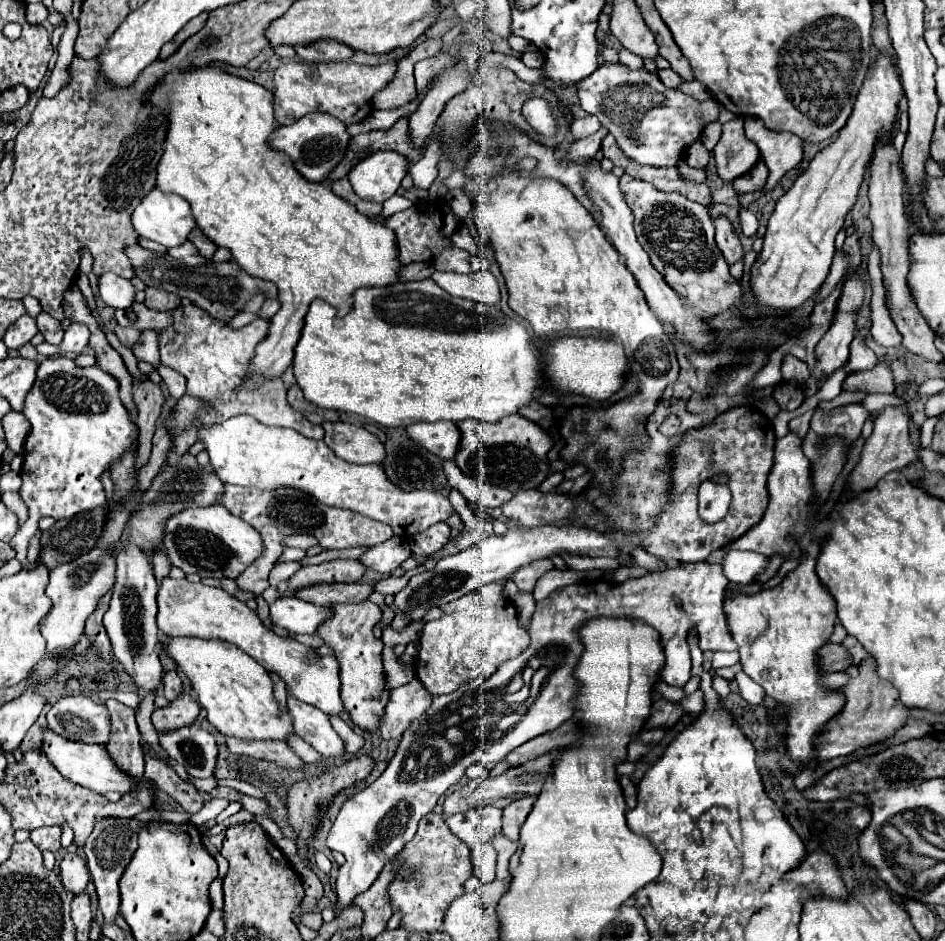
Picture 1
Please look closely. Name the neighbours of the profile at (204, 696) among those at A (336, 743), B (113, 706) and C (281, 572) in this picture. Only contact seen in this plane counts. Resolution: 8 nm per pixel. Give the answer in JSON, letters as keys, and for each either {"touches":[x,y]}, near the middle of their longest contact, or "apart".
{"A":{"touches":[290,720]},"B":"apart","C":"apart"}

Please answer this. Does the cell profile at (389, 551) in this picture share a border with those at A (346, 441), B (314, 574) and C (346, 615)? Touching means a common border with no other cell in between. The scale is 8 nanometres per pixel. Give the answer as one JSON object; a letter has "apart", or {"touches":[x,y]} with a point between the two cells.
{"A":"apart","B":{"touches":[364,565]},"C":"apart"}

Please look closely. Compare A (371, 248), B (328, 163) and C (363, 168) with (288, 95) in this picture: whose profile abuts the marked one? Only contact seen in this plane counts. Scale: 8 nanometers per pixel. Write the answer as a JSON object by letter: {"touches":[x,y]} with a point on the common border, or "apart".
{"A":{"touches":[273,109]},"B":{"touches":[316,111]},"C":"apart"}

